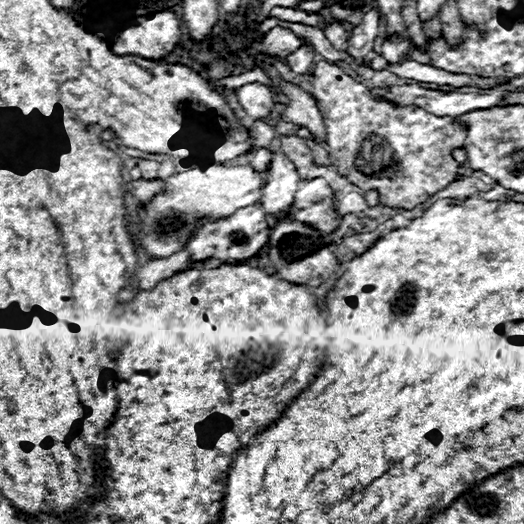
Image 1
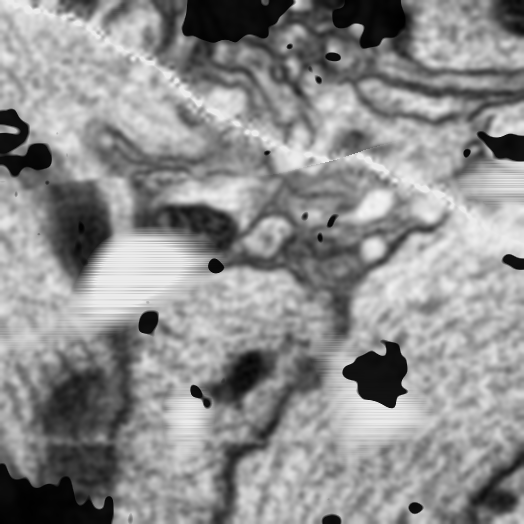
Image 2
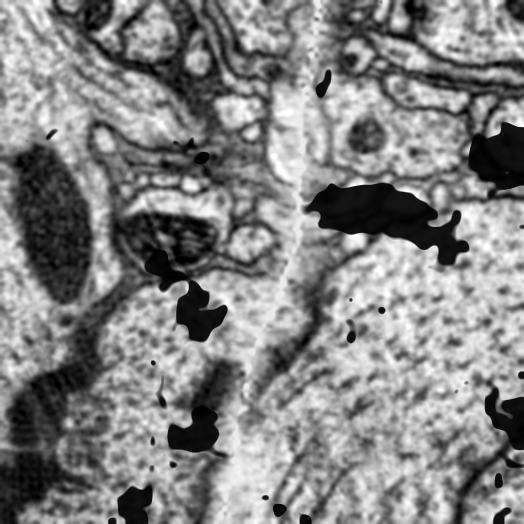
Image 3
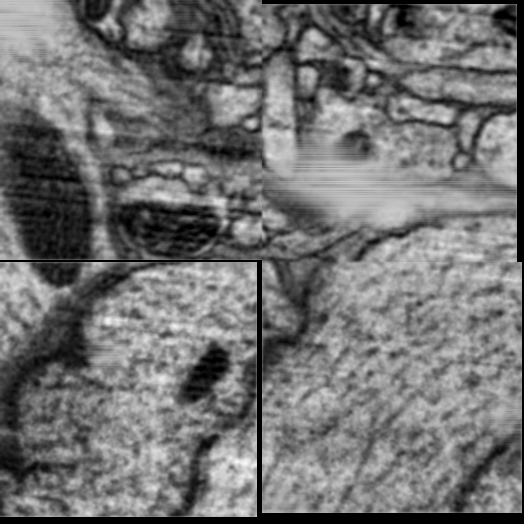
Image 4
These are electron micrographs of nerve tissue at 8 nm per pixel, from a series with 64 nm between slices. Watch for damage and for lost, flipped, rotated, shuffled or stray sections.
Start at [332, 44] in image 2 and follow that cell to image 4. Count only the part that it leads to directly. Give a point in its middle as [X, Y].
[350, 79]

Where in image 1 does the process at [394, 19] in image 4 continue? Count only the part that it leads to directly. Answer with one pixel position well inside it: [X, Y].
[394, 50]

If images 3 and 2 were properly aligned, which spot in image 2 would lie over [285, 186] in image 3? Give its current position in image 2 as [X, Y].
[301, 176]

